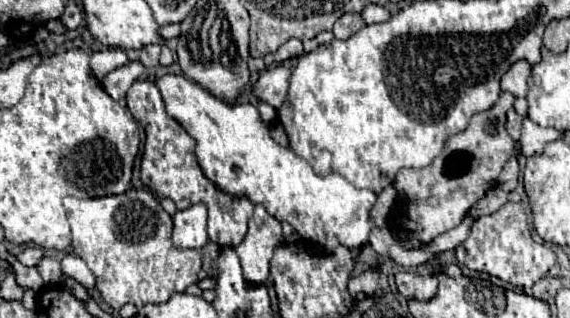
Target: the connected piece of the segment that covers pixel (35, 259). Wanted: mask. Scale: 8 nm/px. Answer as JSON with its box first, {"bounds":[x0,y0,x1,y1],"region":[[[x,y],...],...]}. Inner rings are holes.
{"bounds":[18,247,44,267],"region":[[[26,247],[26,249],[18,255],[18,261],[20,261],[22,265],[36,267],[42,257],[44,257],[44,255],[42,255],[42,249],[40,249],[40,247]]]}

